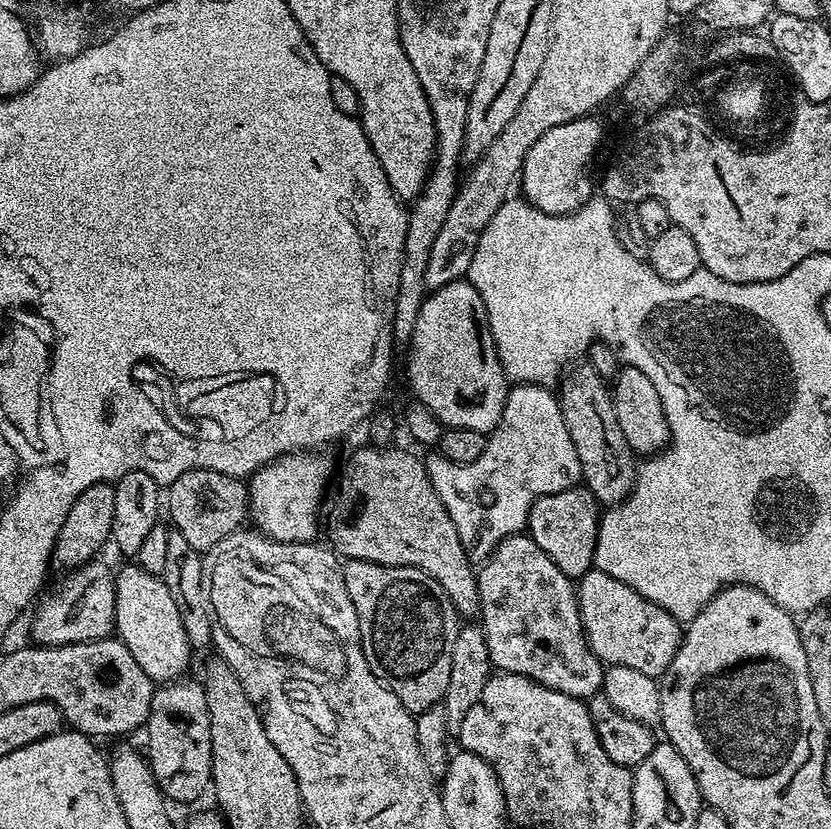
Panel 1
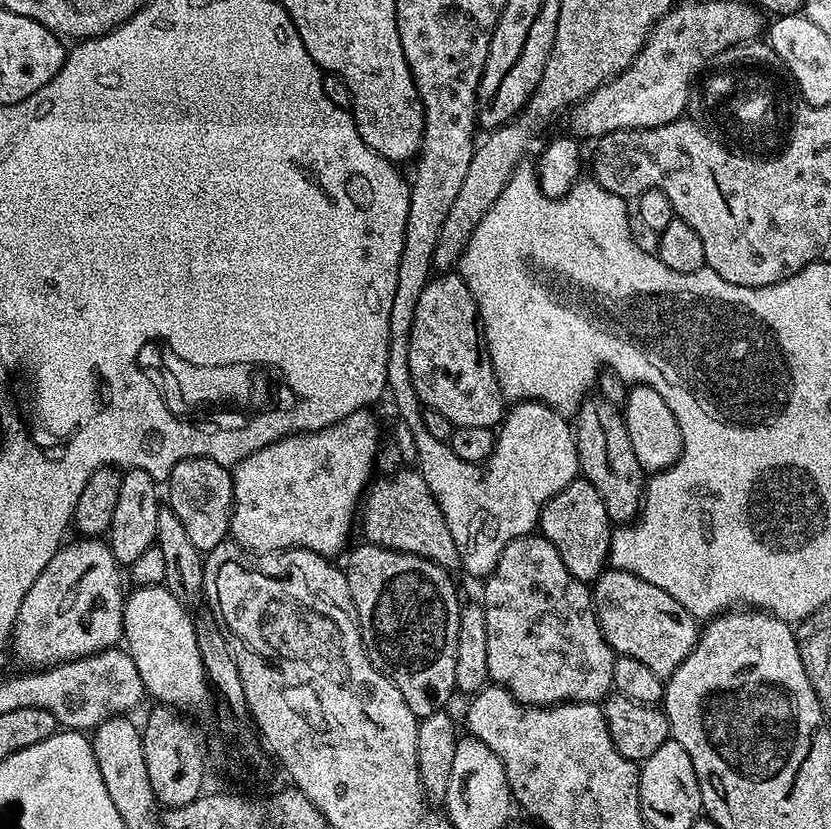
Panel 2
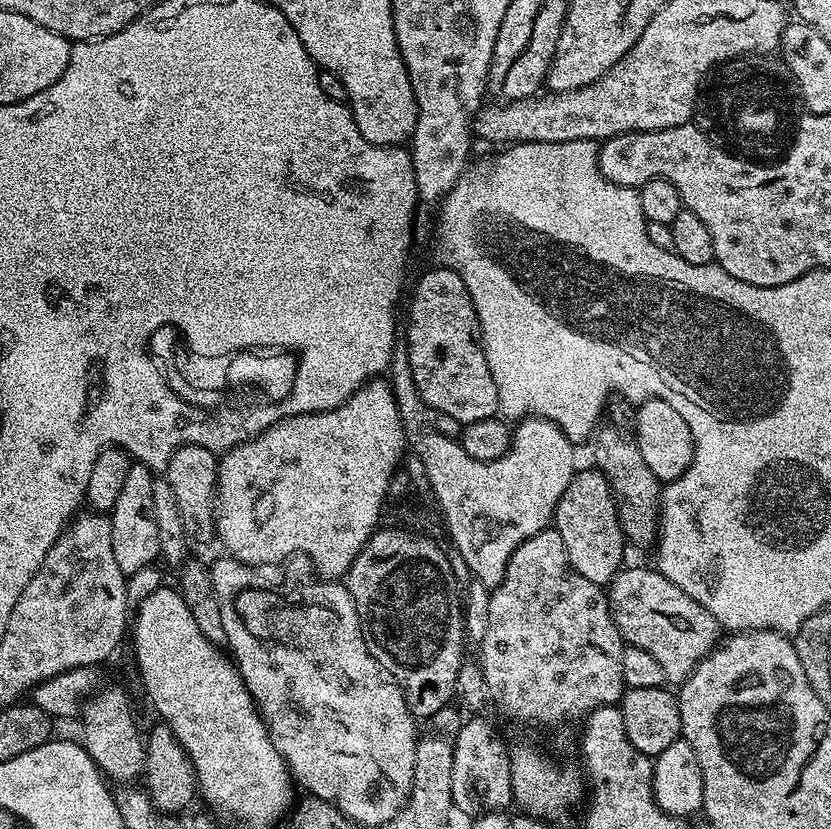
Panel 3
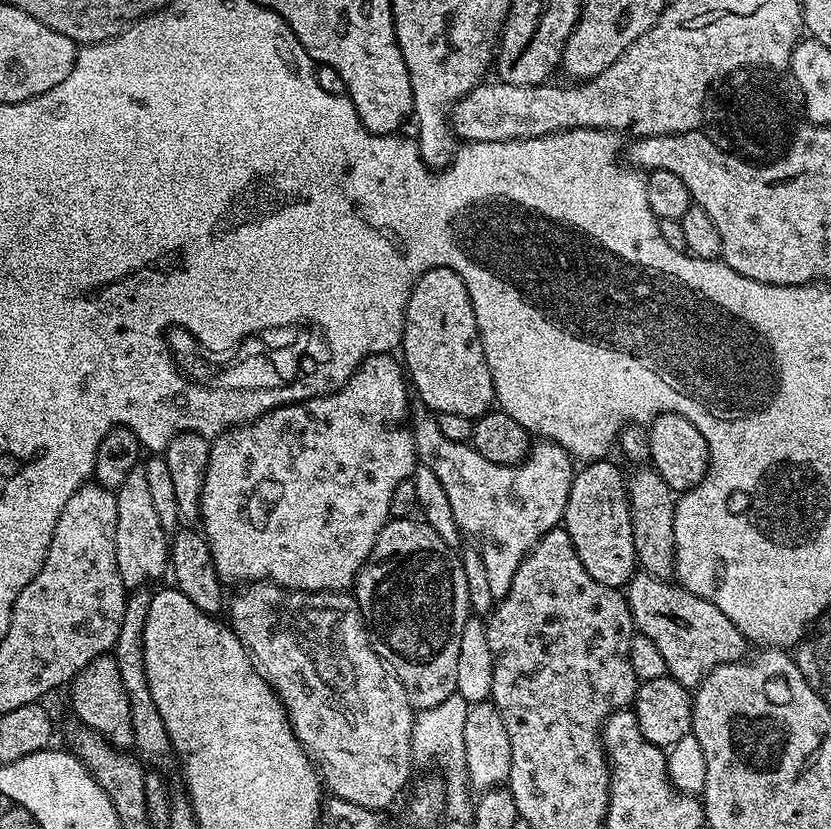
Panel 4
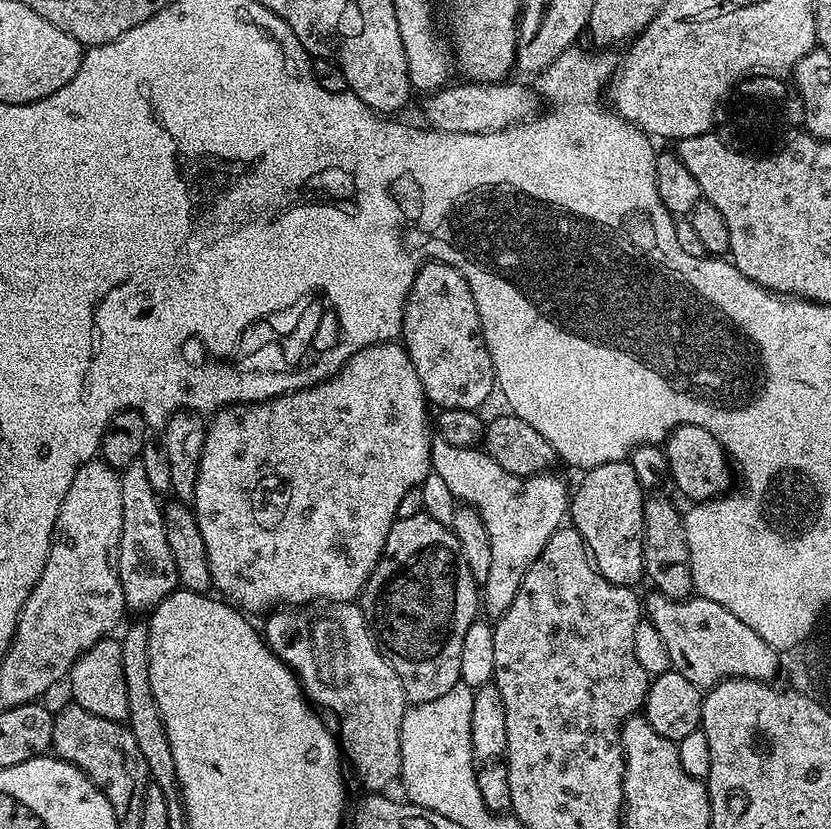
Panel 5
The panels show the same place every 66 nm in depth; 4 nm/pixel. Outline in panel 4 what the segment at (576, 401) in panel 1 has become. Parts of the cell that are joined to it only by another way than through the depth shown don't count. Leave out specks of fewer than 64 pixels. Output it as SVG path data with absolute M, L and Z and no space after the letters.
M640 466L633 476L627 477L630 522L634 534L636 563L647 575L671 581L676 570L676 547L674 546L674 514L677 497L670 486L651 466Z

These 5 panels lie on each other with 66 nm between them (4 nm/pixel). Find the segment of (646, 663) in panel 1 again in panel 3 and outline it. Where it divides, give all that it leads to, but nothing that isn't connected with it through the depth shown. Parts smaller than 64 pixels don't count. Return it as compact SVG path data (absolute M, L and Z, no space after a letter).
M621 567L606 588L608 605L620 637L625 645L633 644L650 653L658 666L662 666L665 681L679 686L717 647L722 636L720 623L710 610L706 610L706 606L694 602L686 590L678 590L678 586L674 586L674 582L655 567L628 567Z

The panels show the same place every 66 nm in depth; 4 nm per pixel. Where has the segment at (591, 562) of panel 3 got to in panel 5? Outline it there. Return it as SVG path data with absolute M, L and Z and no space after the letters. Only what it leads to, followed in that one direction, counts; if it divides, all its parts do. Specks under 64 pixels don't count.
M605 459L596 462L580 480L570 496L570 524L576 529L595 563L596 569L615 584L635 585L636 579L644 576L644 501L646 489L638 482L631 463L627 459Z

